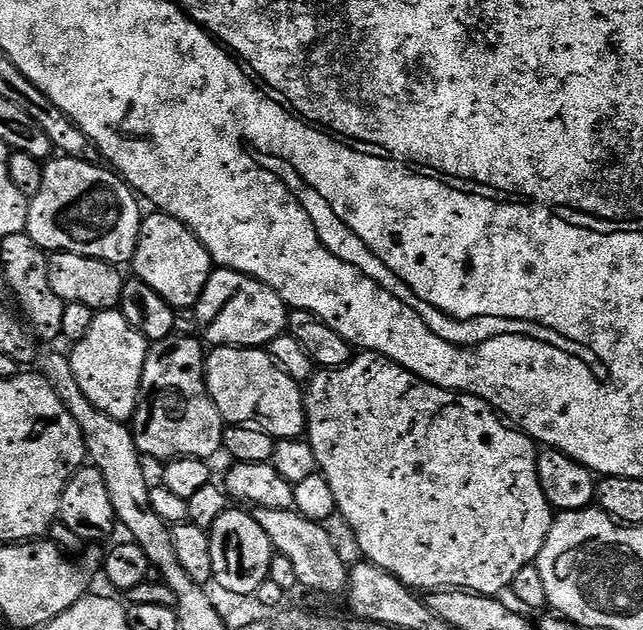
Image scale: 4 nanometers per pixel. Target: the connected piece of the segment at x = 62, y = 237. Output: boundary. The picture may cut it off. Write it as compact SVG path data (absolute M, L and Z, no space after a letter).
M61 155L44 164L42 190L28 205L26 234L45 253L82 254L117 266L131 261L140 237L141 201L111 167L100 167Z

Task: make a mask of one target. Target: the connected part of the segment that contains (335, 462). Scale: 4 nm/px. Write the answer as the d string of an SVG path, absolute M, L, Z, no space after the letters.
M376 352L357 355L345 368L320 370L313 375L306 388L306 439L314 450L319 475L324 476L326 482L330 482L330 490L334 490L337 513L341 517L344 515L344 520L348 523L361 554L364 555L361 557L367 563L394 574L394 578L402 581L407 588L462 588L466 592L499 597L503 588L504 591L511 589L522 566L535 564L552 529L554 509L548 503L546 494L542 494L542 486L538 482L538 448L532 437L515 426L509 426L495 408L490 407L484 400L479 400L477 396L466 396L463 392L452 392L448 388L440 388L437 384L427 384L413 372L406 371L401 364L379 356Z

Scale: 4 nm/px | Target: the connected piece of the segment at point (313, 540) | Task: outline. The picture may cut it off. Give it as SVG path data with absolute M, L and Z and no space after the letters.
M255 509L254 517L259 526L266 532L273 549L282 558L287 558L294 565L294 574L298 574L298 585L301 589L309 588L312 592L321 592L324 596L336 596L348 587L349 565L344 565L332 536L325 525L318 520L305 520L299 512L289 510Z

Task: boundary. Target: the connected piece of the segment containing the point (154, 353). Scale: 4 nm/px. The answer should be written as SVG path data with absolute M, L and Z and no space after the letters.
M173 334L165 340L155 341L149 347L140 379L140 400L136 404L136 415L132 417L130 427L141 457L149 461L152 459L167 462L182 458L211 461L212 455L223 449L226 421L220 416L218 406L208 392L206 348L196 336Z

